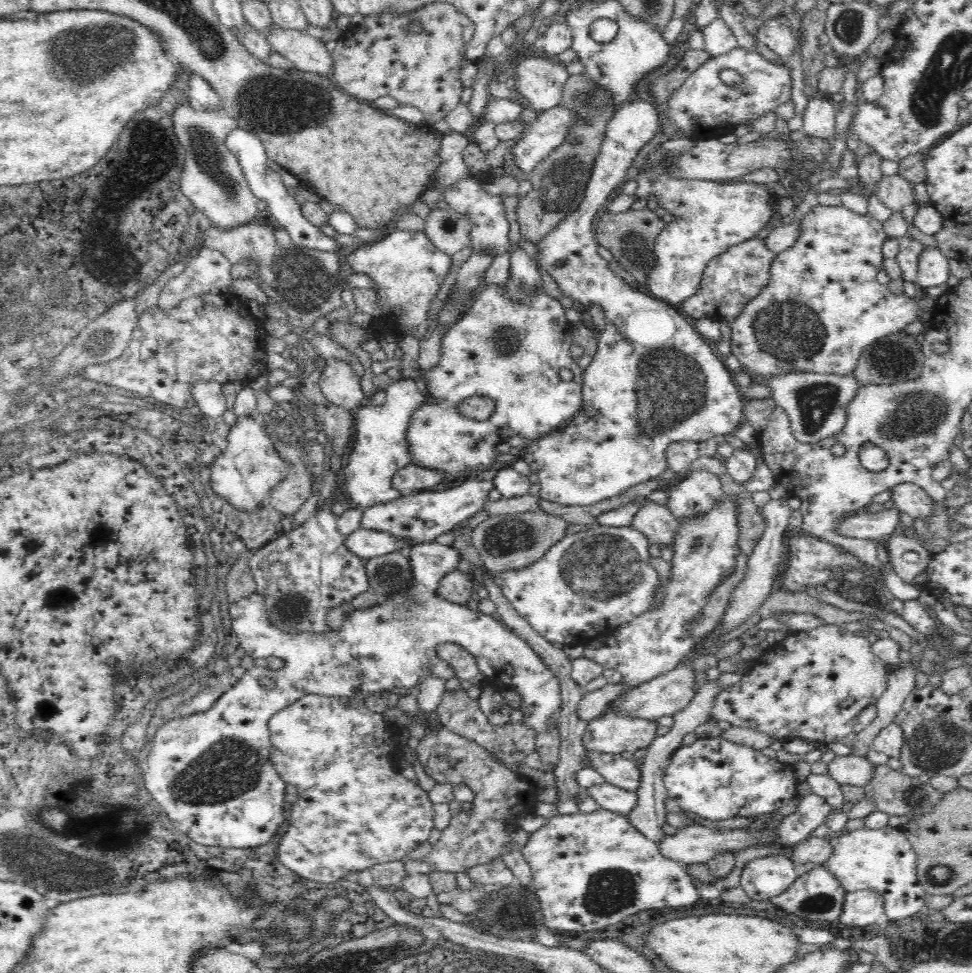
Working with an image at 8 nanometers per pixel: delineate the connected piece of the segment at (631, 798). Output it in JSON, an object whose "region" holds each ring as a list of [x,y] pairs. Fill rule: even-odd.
{"region":[[[602,784],[593,785],[587,788],[587,794],[593,798],[601,809],[616,812],[618,815],[628,816],[636,804],[638,804],[637,794],[625,788],[618,788],[616,785]]]}

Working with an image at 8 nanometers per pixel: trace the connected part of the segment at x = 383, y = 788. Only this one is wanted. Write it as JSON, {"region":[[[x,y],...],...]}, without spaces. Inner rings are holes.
{"region":[[[307,694],[299,698],[294,704],[288,705],[288,708],[280,710],[269,720],[270,742],[272,748],[269,758],[272,759],[278,774],[288,784],[293,784],[297,788],[299,800],[292,807],[292,816],[290,816],[290,826],[286,834],[282,836],[282,842],[278,846],[278,858],[280,862],[294,870],[298,876],[304,876],[308,880],[318,880],[318,882],[336,882],[350,873],[359,873],[366,868],[372,868],[375,864],[382,864],[392,861],[404,861],[412,850],[416,850],[420,844],[426,842],[434,827],[435,812],[433,803],[430,801],[428,792],[424,791],[417,781],[412,781],[398,772],[398,768],[391,761],[390,753],[398,751],[397,745],[398,732],[400,727],[395,727],[384,721],[382,713],[372,712],[367,708],[367,703],[352,697],[332,697],[320,694]]]}

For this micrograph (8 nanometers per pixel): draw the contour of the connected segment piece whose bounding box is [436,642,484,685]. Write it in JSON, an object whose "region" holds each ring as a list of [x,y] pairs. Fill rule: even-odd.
{"region":[[[444,642],[436,646],[442,660],[454,667],[454,676],[460,680],[468,680],[474,685],[484,684],[484,675],[477,665],[476,659],[462,646]]]}

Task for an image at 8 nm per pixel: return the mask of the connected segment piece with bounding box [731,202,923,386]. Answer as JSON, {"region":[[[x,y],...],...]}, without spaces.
{"region":[[[818,203],[814,206],[800,223],[800,238],[796,240],[796,244],[784,252],[779,252],[770,266],[772,276],[770,276],[770,284],[766,288],[762,288],[756,298],[752,298],[746,308],[740,312],[739,316],[736,316],[737,320],[732,322],[732,355],[741,363],[743,370],[749,372],[749,376],[752,379],[752,385],[766,384],[766,381],[774,376],[780,376],[780,374],[788,374],[788,372],[810,372],[819,374],[836,374],[840,376],[850,375],[856,371],[860,356],[866,348],[870,347],[876,342],[876,340],[883,339],[886,336],[890,336],[894,333],[904,331],[908,324],[915,321],[920,321],[922,316],[922,308],[916,303],[916,299],[908,297],[905,294],[896,295],[888,289],[888,285],[882,285],[876,281],[876,274],[882,270],[882,262],[884,262],[885,256],[883,253],[883,244],[886,238],[882,223],[874,219],[868,213],[858,214],[849,210],[844,205],[836,203],[836,205],[820,205]]]}

